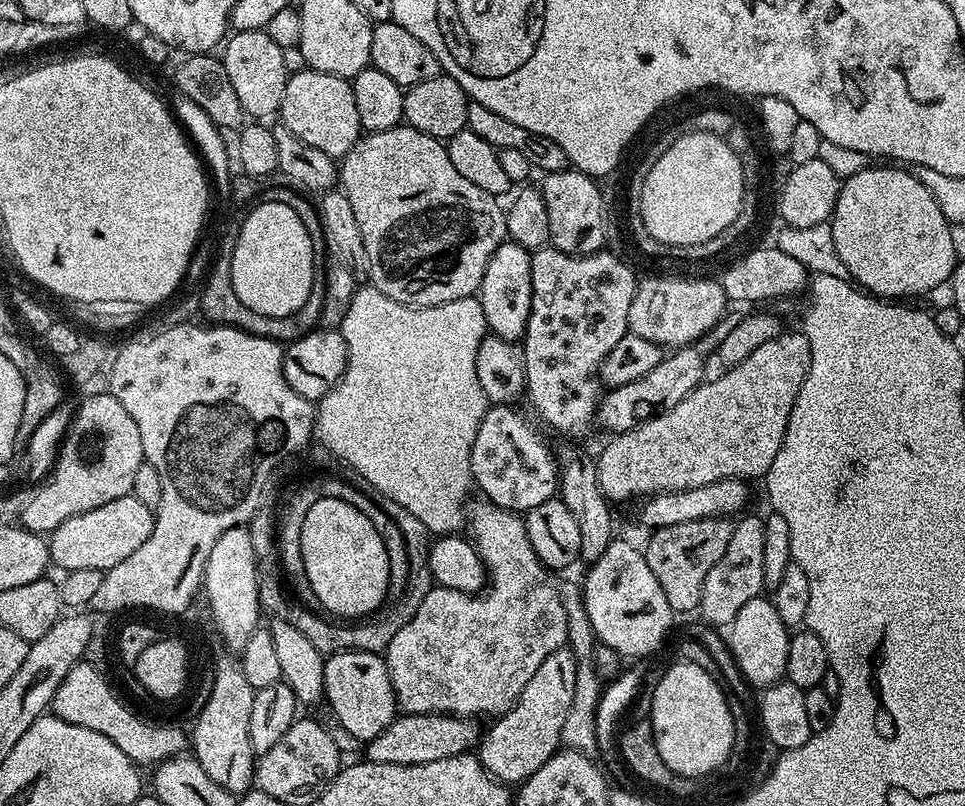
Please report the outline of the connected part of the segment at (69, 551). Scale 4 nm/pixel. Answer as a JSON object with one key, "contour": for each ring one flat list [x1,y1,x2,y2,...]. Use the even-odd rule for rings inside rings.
{"contour":[[134,495,114,498,114,502,106,502,106,506,98,506,98,510,90,510,86,514,78,514,74,518,66,518,50,534,48,555,51,563,64,572,74,570,98,570,118,566,122,558,130,558,146,538,150,538,150,530,154,519,153,509,147,508]]}

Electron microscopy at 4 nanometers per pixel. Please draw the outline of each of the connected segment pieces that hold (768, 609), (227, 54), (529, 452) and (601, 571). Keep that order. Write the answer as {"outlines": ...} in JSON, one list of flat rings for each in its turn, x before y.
{"outlines":[[[758,595,750,602,746,602,746,606,742,606,742,610,738,610,734,622,727,625,726,641,728,648,738,667,740,667,741,674,753,689,763,690,785,679,784,671,786,670,786,650,788,649,789,635,790,629,784,625,782,618,778,618,778,610,772,605,771,599,765,598,763,595]],[[246,30,232,32,223,41,223,48,222,59,226,66,226,74,238,94,238,102,242,102,245,117,275,117,282,106,282,94,286,94,286,82,290,75,282,62,282,48,278,46,278,42,270,38,267,30]],[[505,404,489,407,478,426,478,434,472,447,472,478,475,487,484,491,483,499,490,504,497,504,506,512,526,514,534,506,553,499,558,492,558,460,548,449,548,444,536,433,530,423,514,414,513,409]],[[614,538,602,550,602,558,587,571,582,579,584,606,597,641,614,649,621,658,646,658,642,656,658,651,668,636,674,613,670,602,666,602,666,594,662,594,662,586,658,586,658,578,650,574,643,551]]]}

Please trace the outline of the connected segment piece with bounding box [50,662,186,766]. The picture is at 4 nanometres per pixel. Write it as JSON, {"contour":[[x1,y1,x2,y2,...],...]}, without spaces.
{"contour":[[86,663,75,664,66,674,62,686,58,686,58,694,52,699,51,715,62,718,74,726,86,726,86,730,98,730,98,734,106,734,126,758,130,758,138,766,155,766,169,760,172,756,181,755,186,748,186,734,168,724,147,724,139,720,122,701,116,697,114,689,108,685,107,675]]}

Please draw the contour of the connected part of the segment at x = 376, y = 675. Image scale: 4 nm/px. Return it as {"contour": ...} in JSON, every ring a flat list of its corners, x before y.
{"contour":[[342,651,329,655,324,662,323,686,326,704,336,716,337,725,350,732,359,743,373,740,398,716,387,661,379,654]]}

